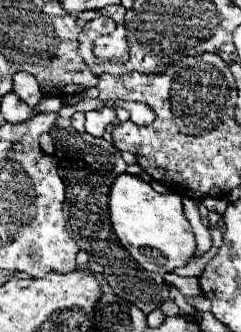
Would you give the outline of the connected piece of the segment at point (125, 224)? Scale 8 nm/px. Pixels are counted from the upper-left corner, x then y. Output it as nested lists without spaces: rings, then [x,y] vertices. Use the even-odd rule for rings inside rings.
[[[122,173],[114,179],[112,187],[110,187],[110,195],[108,195],[108,209],[110,209],[110,219],[112,219],[112,227],[114,233],[118,237],[118,241],[124,245],[124,249],[150,273],[170,273],[176,267],[184,267],[194,253],[196,241],[194,241],[194,233],[192,227],[188,223],[188,219],[184,217],[182,211],[182,197],[178,193],[166,193],[166,195],[158,195],[150,183],[146,183],[144,179],[140,179],[138,175],[130,175],[130,173]]]

